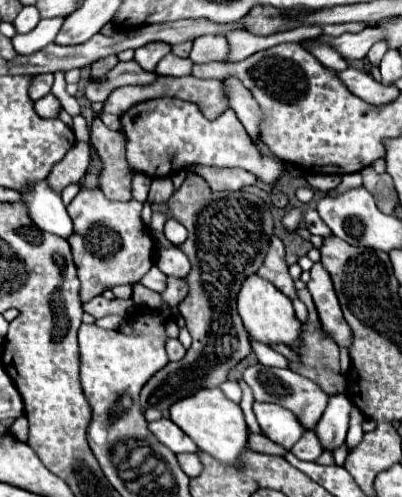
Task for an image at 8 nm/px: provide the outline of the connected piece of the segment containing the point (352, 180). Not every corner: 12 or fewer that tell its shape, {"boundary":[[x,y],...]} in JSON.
{"boundary":[[360,172],[344,176],[336,190],[328,192],[330,196],[346,192],[362,184]]}

